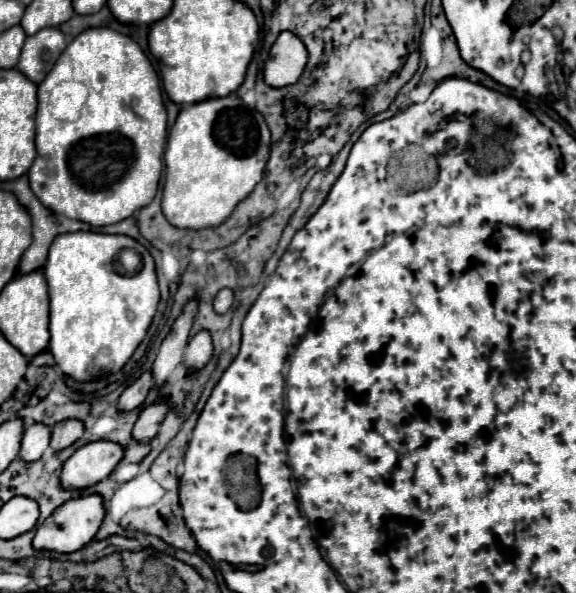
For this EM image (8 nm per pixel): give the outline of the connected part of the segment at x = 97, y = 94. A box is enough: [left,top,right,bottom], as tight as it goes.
[28,28,166,226]

